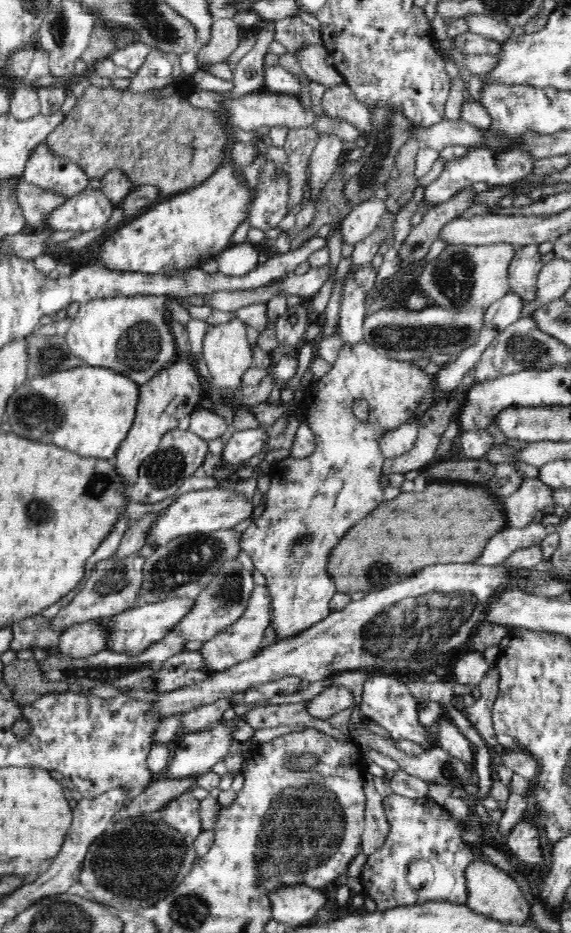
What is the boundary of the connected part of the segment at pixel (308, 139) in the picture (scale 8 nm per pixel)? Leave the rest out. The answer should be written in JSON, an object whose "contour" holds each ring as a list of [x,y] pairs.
{"contour":[[[311,126],[290,129],[285,143],[281,146],[286,152],[286,160],[288,160],[286,173],[289,174],[290,183],[290,190],[288,190],[288,208],[290,211],[296,210],[296,204],[302,202],[306,168],[309,166],[309,160],[319,136],[319,132]]]}

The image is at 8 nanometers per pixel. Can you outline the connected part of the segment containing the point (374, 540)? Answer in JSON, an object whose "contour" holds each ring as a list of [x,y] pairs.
{"contour":[[[429,482],[422,492],[402,492],[398,497],[390,501],[380,503],[368,516],[360,519],[353,527],[350,527],[328,558],[328,574],[334,581],[337,592],[352,594],[353,592],[371,592],[366,586],[374,586],[366,576],[358,578],[358,574],[364,574],[364,568],[374,564],[376,560],[372,554],[380,554],[386,558],[392,558],[394,568],[402,568],[402,578],[410,574],[418,574],[424,566],[432,564],[448,564],[448,562],[472,562],[476,556],[482,556],[482,550],[488,542],[488,538],[494,532],[508,526],[502,507],[502,500],[494,498],[494,495],[484,488],[483,485],[472,485],[472,488],[465,486],[454,486],[449,482]]]}

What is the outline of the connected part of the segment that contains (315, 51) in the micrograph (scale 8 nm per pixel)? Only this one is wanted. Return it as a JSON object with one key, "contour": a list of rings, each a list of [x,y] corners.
{"contour":[[[323,43],[308,44],[300,48],[296,54],[304,74],[310,81],[321,83],[325,88],[331,88],[345,84],[345,79],[333,66],[326,65],[326,58],[329,55]]]}

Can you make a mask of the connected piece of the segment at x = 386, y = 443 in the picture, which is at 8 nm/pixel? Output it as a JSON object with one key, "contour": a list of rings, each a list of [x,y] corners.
{"contour":[[[414,418],[412,422],[406,422],[399,428],[386,432],[379,441],[380,451],[385,459],[397,458],[410,453],[415,448],[418,428],[419,422]]]}

